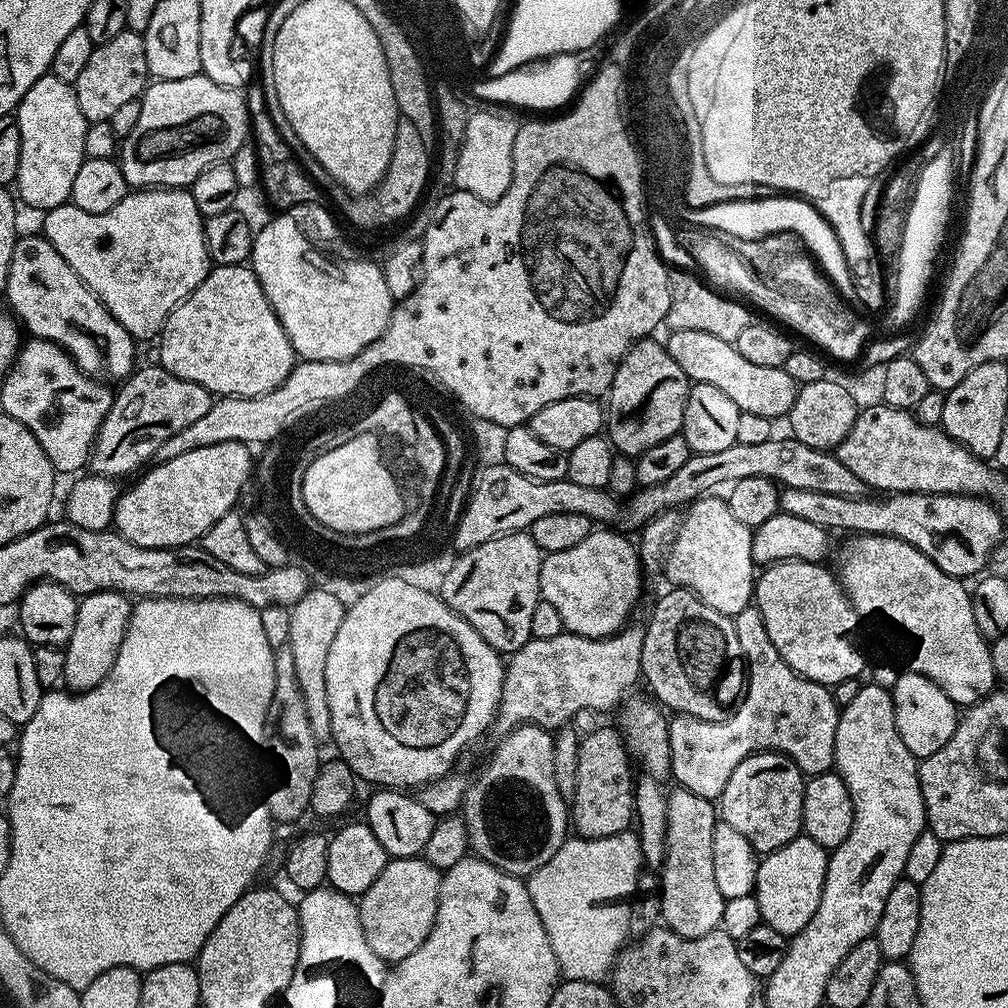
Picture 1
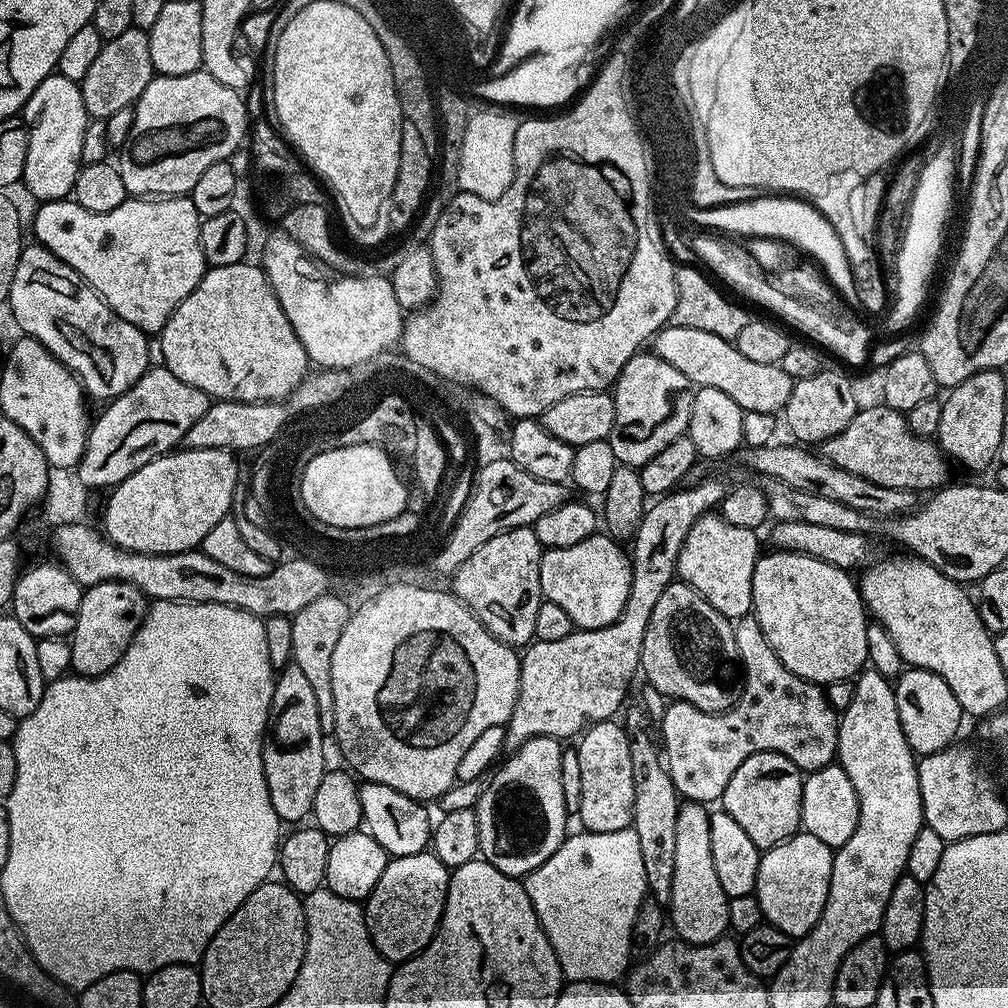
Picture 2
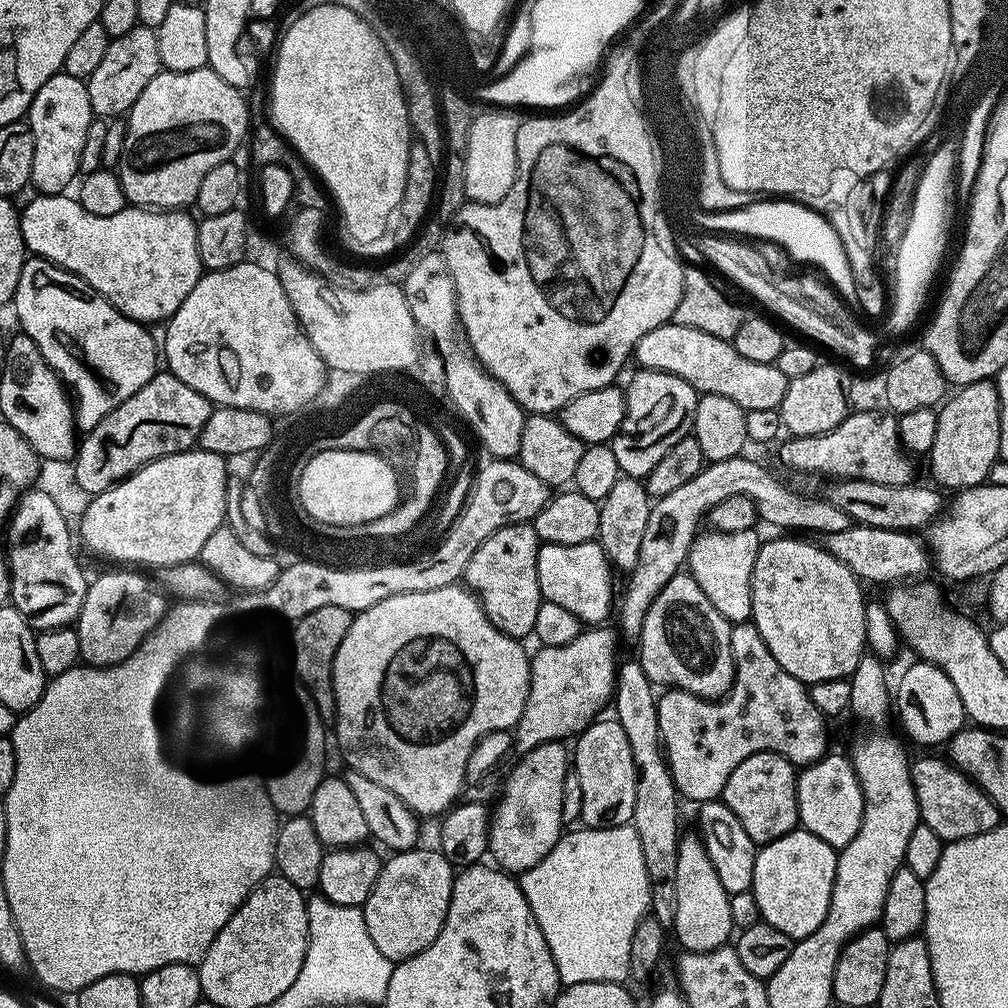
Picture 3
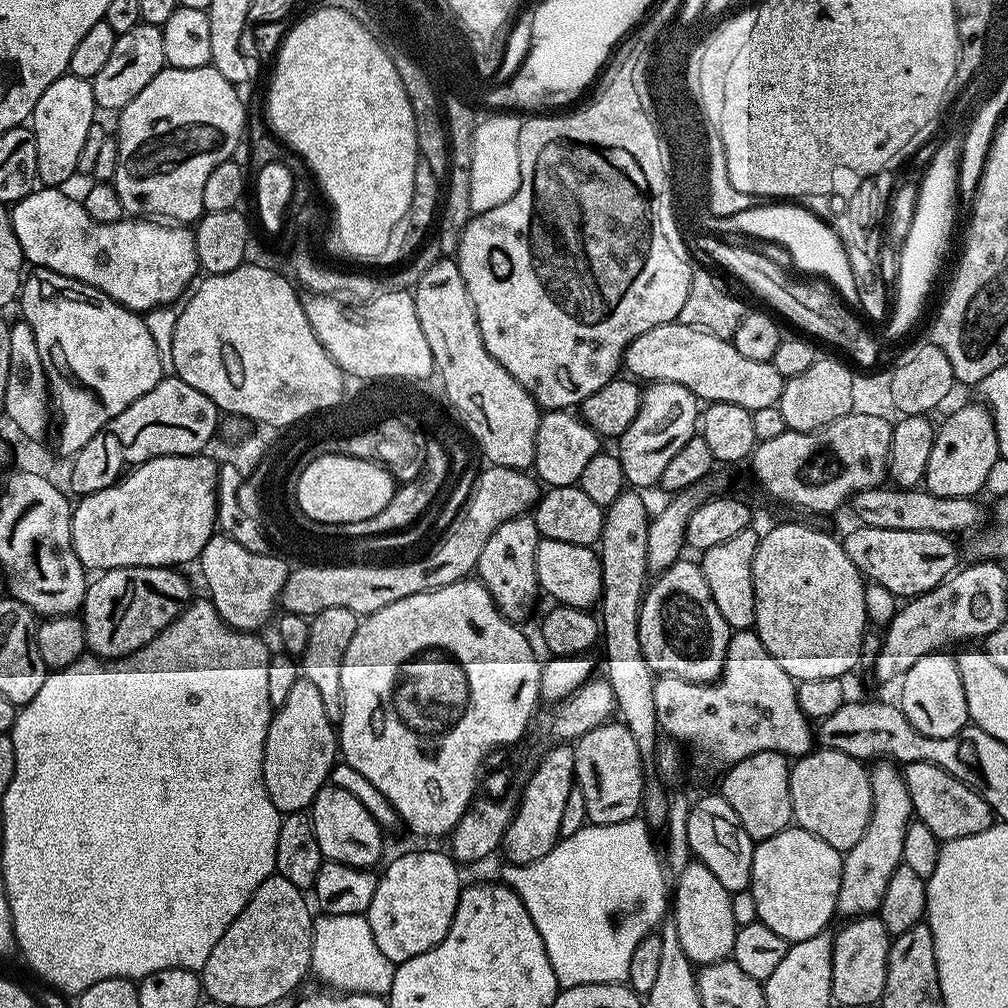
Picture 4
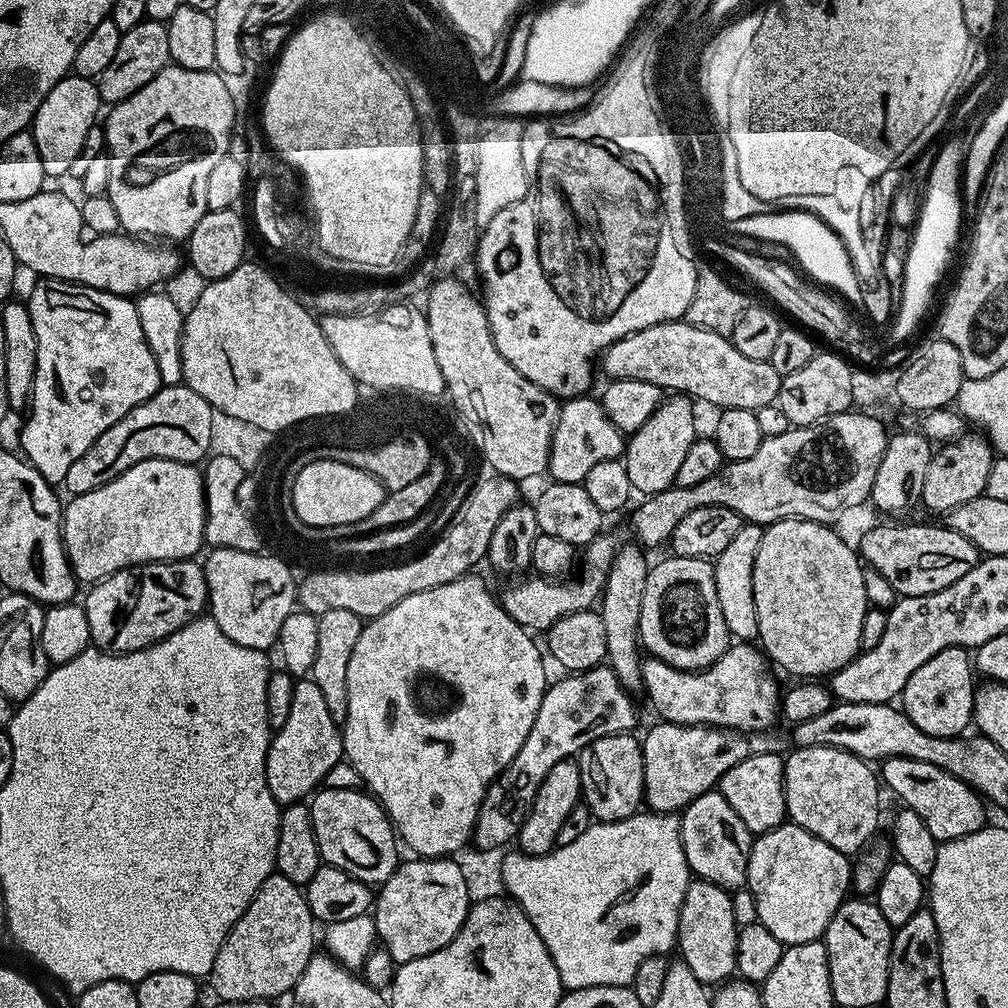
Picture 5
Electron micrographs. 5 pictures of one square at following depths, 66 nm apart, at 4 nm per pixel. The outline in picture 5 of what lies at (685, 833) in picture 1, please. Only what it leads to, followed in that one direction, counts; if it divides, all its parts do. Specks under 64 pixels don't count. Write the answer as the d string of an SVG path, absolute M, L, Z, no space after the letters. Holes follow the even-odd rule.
M693 879L684 892L680 907L678 956L690 970L694 970L694 978L706 986L725 983L736 972L737 935L731 895L708 880Z

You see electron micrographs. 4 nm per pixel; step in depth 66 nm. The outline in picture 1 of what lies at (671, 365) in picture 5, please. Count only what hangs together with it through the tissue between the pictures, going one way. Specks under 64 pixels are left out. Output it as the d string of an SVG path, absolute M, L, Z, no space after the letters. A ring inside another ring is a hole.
M702 330L669 331L667 335L666 347L670 358L674 358L678 366L682 366L689 381L718 386L718 390L727 394L741 412L762 414L766 419L775 421L776 416L787 417L788 411L794 406L798 386L794 378L786 374L784 367L757 366L747 358L742 358L735 344L722 338L714 338L714 334L702 334Z

